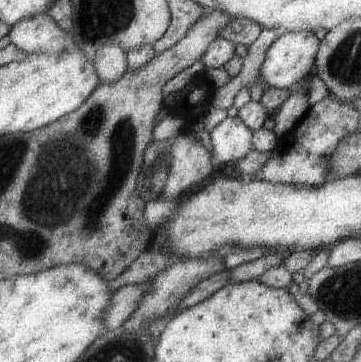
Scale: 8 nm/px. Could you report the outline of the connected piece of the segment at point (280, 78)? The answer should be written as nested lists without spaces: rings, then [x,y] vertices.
[[[313,31],[281,35],[271,44],[261,65],[263,85],[293,90],[314,72],[319,47],[320,40]]]

